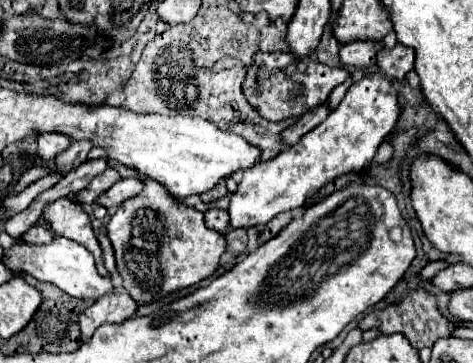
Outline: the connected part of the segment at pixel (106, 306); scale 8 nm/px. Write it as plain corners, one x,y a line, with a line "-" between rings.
113,290
113,294
101,296
95,304
87,310
77,314
77,322
81,328
81,342
89,340
95,328
103,324
121,324
131,318
137,310
137,302
125,294
125,290

